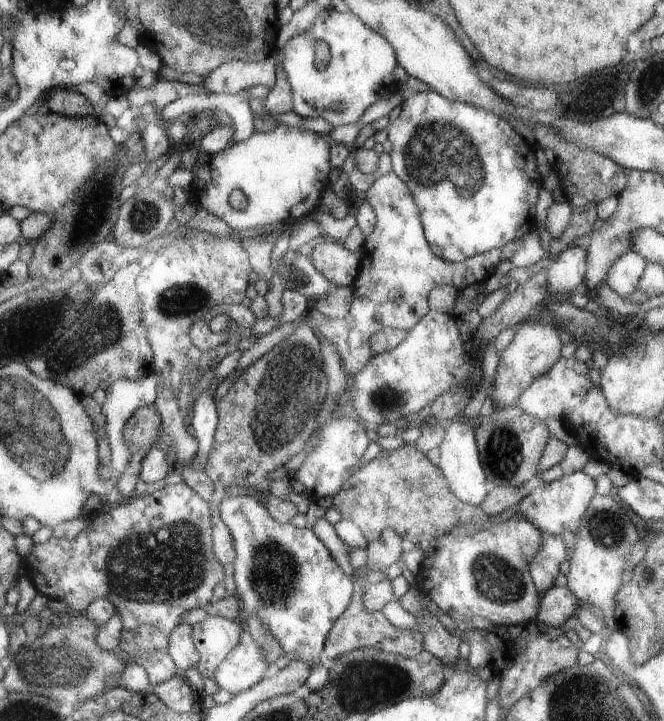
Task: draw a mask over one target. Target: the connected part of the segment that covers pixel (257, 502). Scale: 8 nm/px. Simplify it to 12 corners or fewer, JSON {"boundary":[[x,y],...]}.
{"boundary":[[226,495],[242,618],[319,666],[355,583],[311,529]]}

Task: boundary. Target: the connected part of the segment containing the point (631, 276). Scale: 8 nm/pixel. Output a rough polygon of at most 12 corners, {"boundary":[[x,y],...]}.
{"boundary":[[627,249],[611,263],[603,283],[629,296],[647,263]]}

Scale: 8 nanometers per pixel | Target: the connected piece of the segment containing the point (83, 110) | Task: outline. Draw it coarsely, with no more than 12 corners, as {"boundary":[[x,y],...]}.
{"boundary":[[73,88],[51,90],[51,111],[72,117],[95,115],[91,102]]}

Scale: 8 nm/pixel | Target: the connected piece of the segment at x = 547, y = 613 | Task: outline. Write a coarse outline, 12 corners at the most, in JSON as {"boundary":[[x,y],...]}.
{"boundary":[[566,586],[541,594],[533,621],[563,629],[579,600]]}

